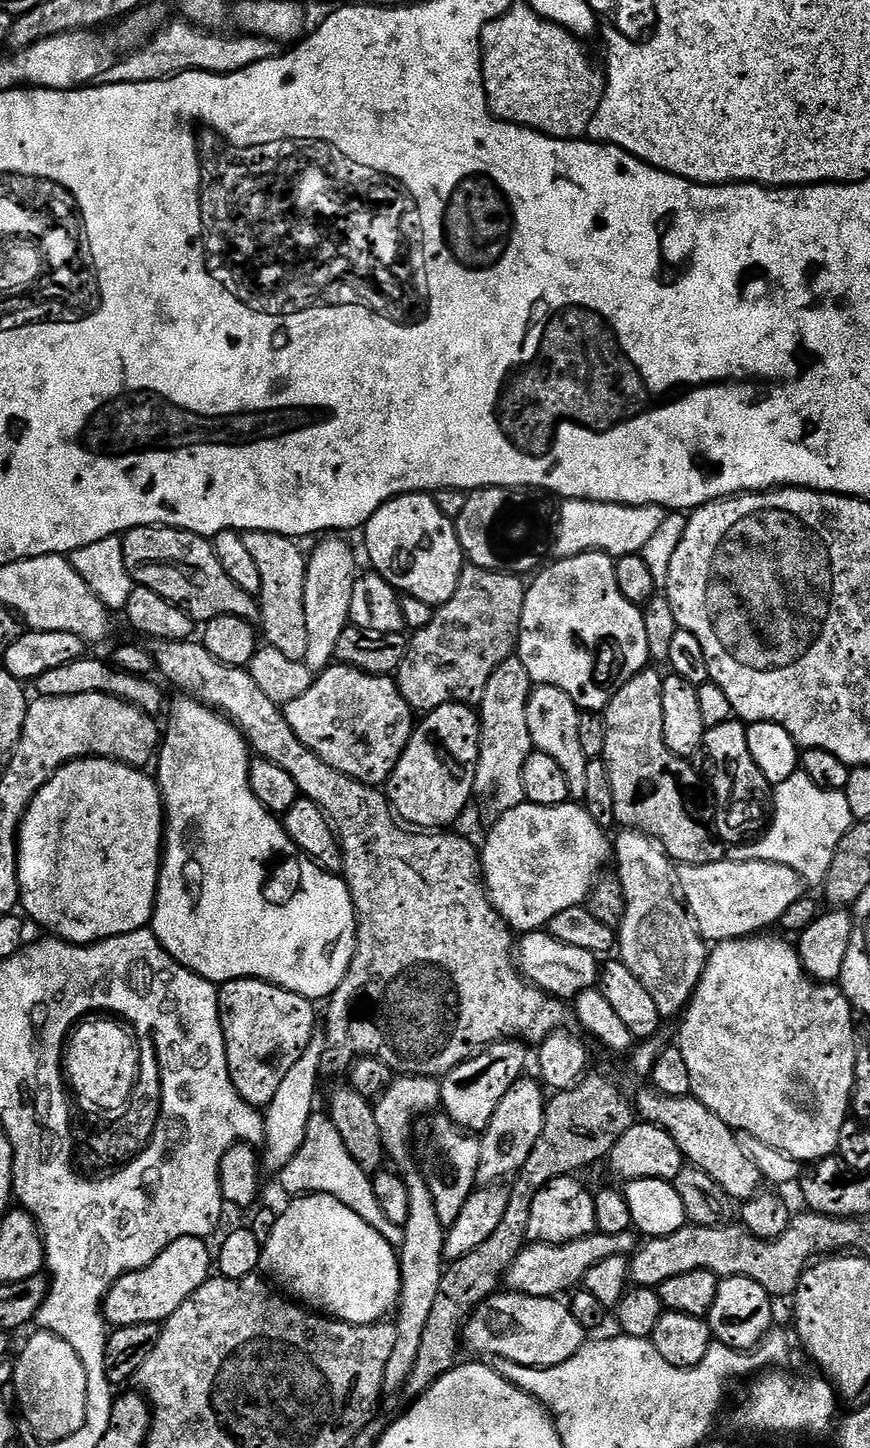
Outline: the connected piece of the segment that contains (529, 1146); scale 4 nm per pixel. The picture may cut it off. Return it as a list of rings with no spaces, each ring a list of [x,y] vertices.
[[[504,1100],[494,1114],[488,1127],[483,1129],[480,1140],[480,1171],[478,1180],[481,1185],[492,1184],[503,1176],[515,1177],[531,1157],[536,1143],[544,1129],[545,1101],[540,1100]]]

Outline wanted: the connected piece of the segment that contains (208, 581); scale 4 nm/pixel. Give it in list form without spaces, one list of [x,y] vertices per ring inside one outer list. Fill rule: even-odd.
[[[131,528],[126,534],[126,555],[132,579],[139,587],[154,590],[154,594],[180,608],[191,609],[192,588],[220,588],[224,601],[218,608],[219,615],[237,616],[249,622],[261,619],[261,605],[249,598],[246,590],[234,588],[234,581],[226,575],[226,570],[222,570],[222,562],[218,562],[211,539],[193,532],[183,532],[181,528]]]

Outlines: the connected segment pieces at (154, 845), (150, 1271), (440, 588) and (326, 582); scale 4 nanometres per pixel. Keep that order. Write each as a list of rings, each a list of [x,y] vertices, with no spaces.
[[[89,758],[86,760],[75,760],[66,765],[65,768],[60,768],[56,771],[55,775],[50,778],[50,782],[43,791],[43,796],[37,799],[31,807],[31,812],[27,817],[24,824],[21,825],[21,830],[18,834],[18,875],[20,878],[20,904],[23,911],[26,913],[27,919],[32,920],[35,924],[39,924],[41,929],[45,933],[51,934],[53,937],[67,940],[69,944],[96,944],[100,940],[109,940],[115,936],[121,936],[122,934],[130,934],[136,932],[140,928],[148,928],[152,922],[152,913],[156,910],[156,887],[160,884],[160,865],[162,863],[162,849],[164,841],[166,839],[166,817],[164,815],[164,801],[160,794],[160,785],[155,779],[152,780],[147,776],[147,771],[131,768],[128,764],[119,764],[116,760],[102,760],[99,758]]]
[[[187,1236],[171,1244],[149,1268],[122,1277],[110,1293],[112,1312],[120,1316],[121,1325],[163,1325],[185,1307],[213,1275],[214,1252],[208,1249],[208,1243],[207,1239],[199,1236]]]
[[[408,492],[405,496],[393,496],[368,519],[362,529],[364,548],[368,551],[368,560],[373,569],[385,576],[390,586],[400,594],[418,598],[418,602],[426,602],[439,606],[454,598],[454,590],[458,590],[458,578],[466,567],[466,557],[460,539],[456,533],[453,520],[446,518],[442,510],[438,510],[435,499],[422,492]]]
[[[332,534],[321,539],[313,552],[307,557],[306,594],[304,613],[308,643],[304,664],[312,673],[319,674],[336,660],[338,638],[349,628],[350,594],[354,594],[354,582],[358,575],[356,556],[350,545],[339,535]]]

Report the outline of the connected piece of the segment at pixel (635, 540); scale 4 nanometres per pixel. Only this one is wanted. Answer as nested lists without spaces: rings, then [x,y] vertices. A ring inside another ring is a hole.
[[[564,500],[558,508],[554,552],[565,560],[583,552],[604,552],[613,558],[635,556],[655,538],[664,524],[665,509],[629,504],[599,504],[593,500]]]

